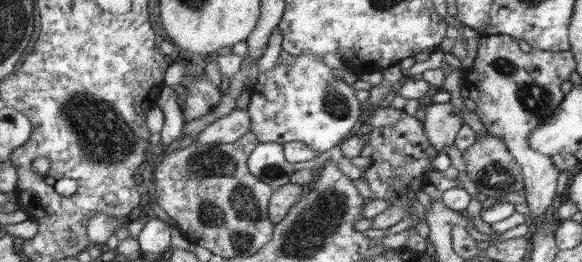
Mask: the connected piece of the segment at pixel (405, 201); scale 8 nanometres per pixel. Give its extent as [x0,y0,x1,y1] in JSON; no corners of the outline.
[361,112,437,217]

